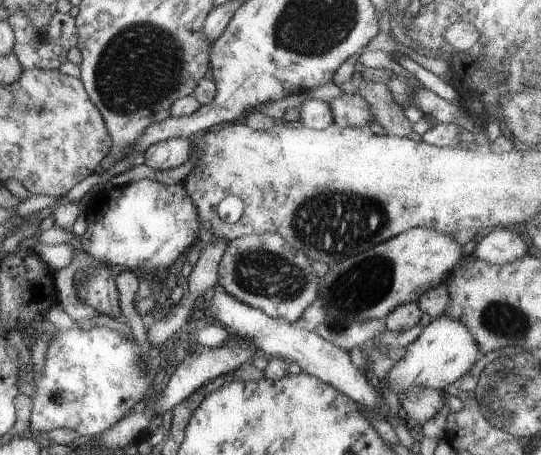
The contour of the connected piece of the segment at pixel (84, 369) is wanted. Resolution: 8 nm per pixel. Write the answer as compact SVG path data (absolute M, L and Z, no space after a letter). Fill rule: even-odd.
M106 327L90 330L73 328L57 333L49 343L42 376L35 381L37 395L32 399L30 430L49 433L54 429L67 428L75 430L79 435L95 438L117 423L125 411L142 401L149 383L141 371L143 361L135 351L135 343L128 338Z

